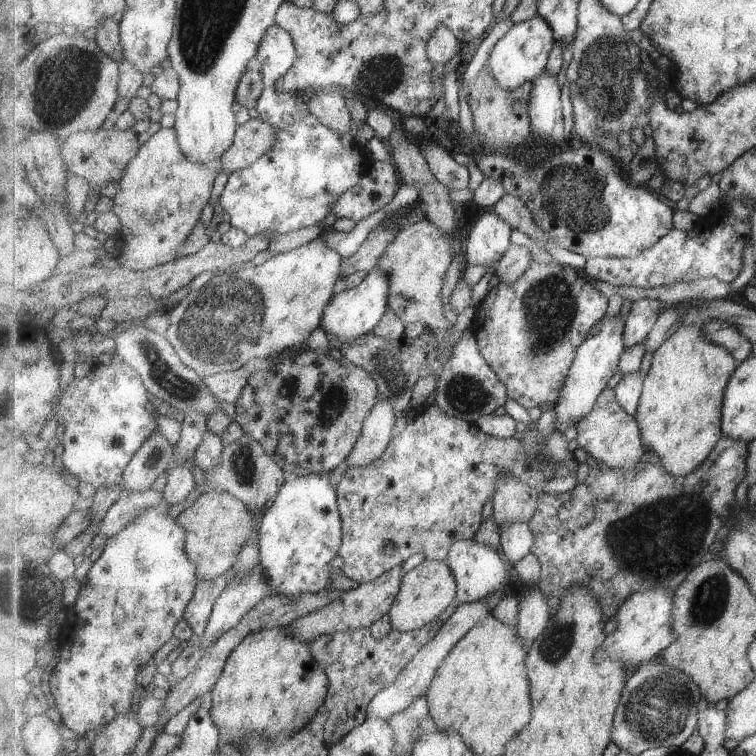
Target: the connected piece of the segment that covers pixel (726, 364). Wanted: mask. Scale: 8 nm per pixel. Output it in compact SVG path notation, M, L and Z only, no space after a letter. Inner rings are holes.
M697 325L677 326L663 346L653 354L640 405L635 418L641 427L643 444L647 450L657 453L662 465L676 477L686 477L698 469L710 457L718 442L724 437L722 431L722 408L727 385L738 369L738 359L727 348L711 343Z

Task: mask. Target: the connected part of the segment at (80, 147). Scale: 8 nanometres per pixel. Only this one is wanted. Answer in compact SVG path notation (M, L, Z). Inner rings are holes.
M110 124L98 131L81 131L67 137L61 149L61 158L67 172L73 176L85 178L95 192L105 182L119 182L127 170L127 165L138 155L139 136L133 129L119 130Z

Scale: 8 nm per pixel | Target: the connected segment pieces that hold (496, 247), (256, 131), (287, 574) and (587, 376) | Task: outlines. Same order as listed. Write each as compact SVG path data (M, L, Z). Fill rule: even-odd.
M485 213L474 224L468 234L465 262L469 265L491 268L498 264L510 249L510 223L505 222L497 213Z
M259 117L239 126L234 145L219 158L220 169L233 174L249 168L274 147L277 131Z
M313 473L310 475L305 475L304 477L294 476L289 477L286 483L282 486L279 491L278 497L269 505L267 510L265 510L261 524L259 524L260 537L258 545L260 546L260 564L266 571L266 577L269 580L270 587L272 588L273 594L277 595L287 595L288 597L297 597L303 593L321 593L322 590L331 587L329 584L333 578L333 568L331 562L337 558L340 554L339 549L342 548L344 532L342 523L342 514L339 510L338 494L335 486L331 486L329 482L330 473Z
M626 310L611 319L601 322L601 330L594 337L588 338L579 348L575 360L570 368L566 384L562 388L560 399L554 404L556 413L555 430L565 434L565 430L571 425L577 424L585 416L589 416L595 408L598 398L609 386L609 380L617 374L618 366L623 352L626 351L624 341Z

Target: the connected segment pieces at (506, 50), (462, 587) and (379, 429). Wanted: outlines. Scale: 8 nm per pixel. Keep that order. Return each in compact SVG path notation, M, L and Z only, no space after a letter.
M542 16L533 17L528 21L513 24L494 44L486 66L504 89L515 90L526 82L535 81L546 72L548 58L555 43L554 30L550 23Z
M475 540L457 541L451 547L446 563L454 571L458 583L456 599L461 605L473 604L495 593L502 594L511 587L511 567L514 568L514 565L500 548L494 549Z
M379 400L363 425L362 436L346 458L348 466L367 468L379 460L392 441L395 420L397 416L392 402Z

